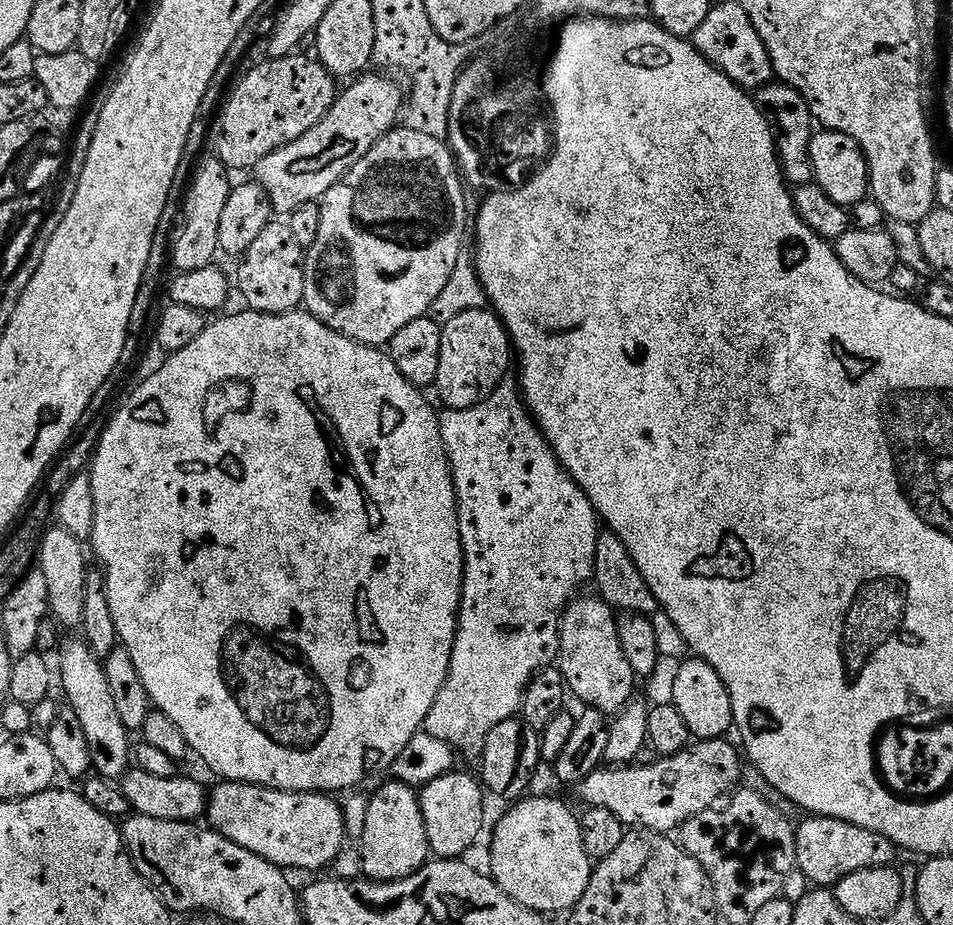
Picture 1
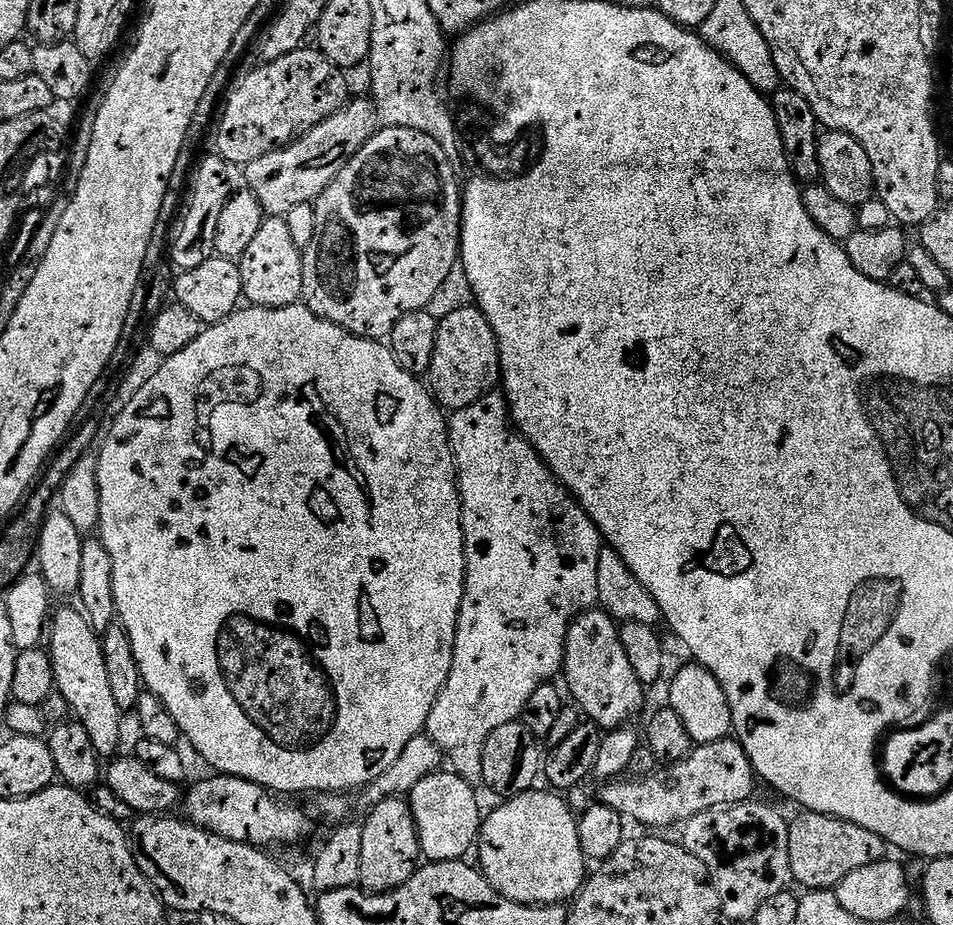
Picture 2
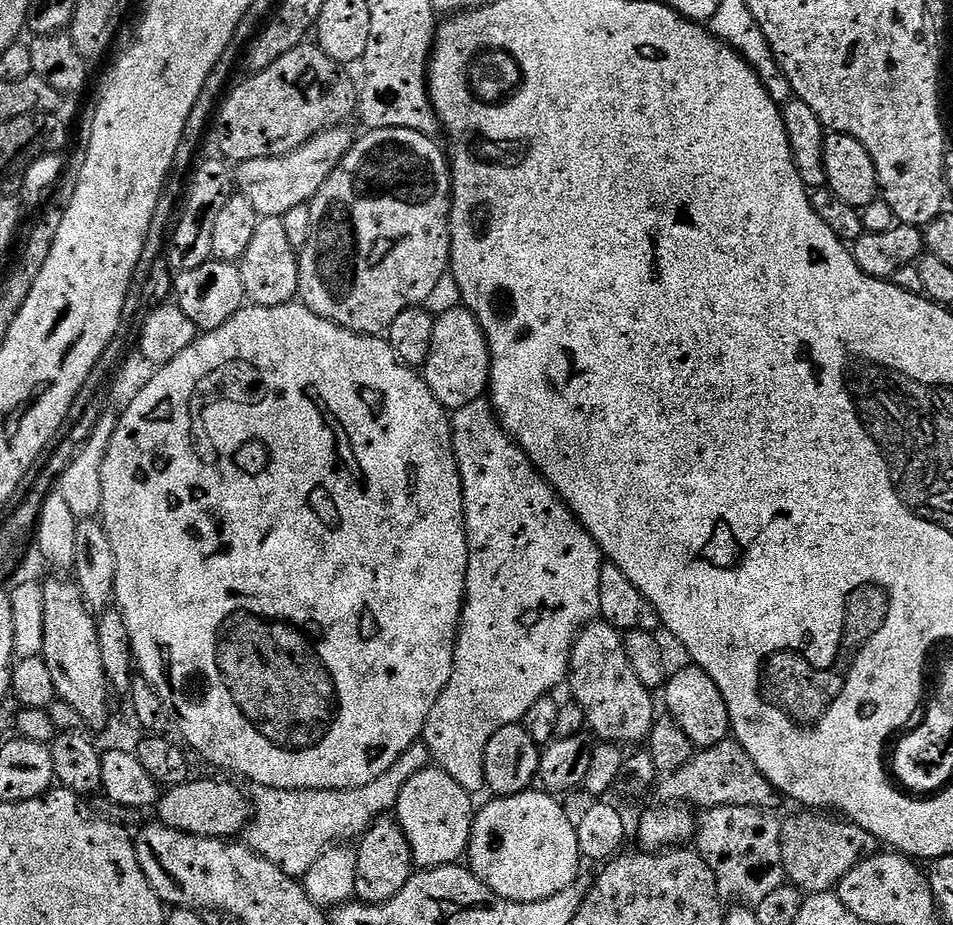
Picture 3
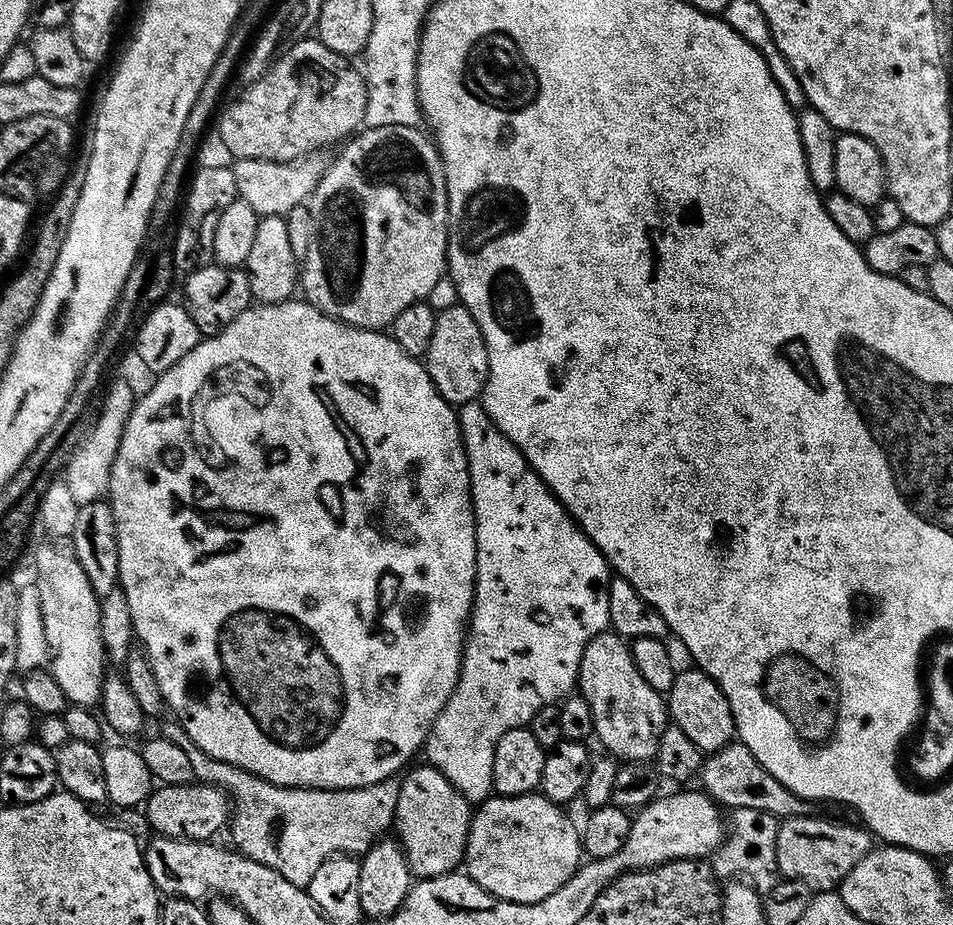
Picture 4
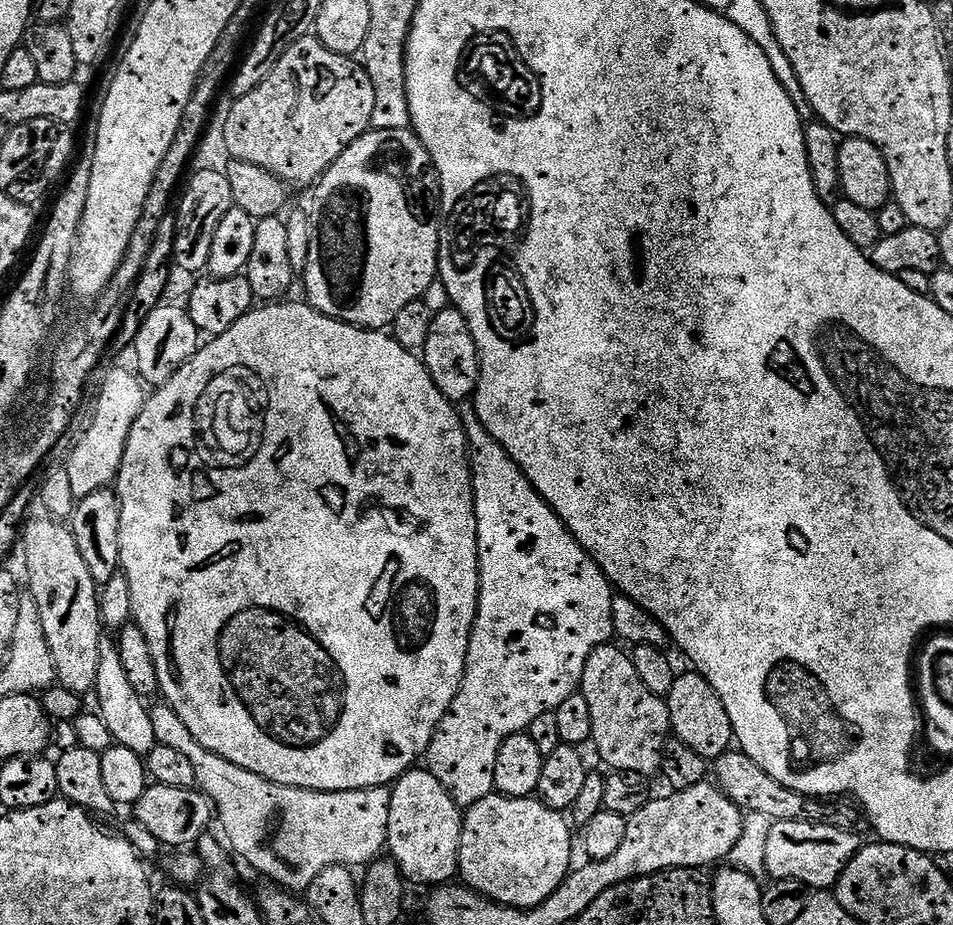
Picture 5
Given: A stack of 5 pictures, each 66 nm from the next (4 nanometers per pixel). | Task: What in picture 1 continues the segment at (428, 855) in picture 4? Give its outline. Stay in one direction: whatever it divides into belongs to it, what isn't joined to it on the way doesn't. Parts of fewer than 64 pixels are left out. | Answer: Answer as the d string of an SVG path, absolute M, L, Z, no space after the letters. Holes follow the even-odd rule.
M453 770L434 778L434 782L423 785L419 789L422 818L426 822L428 847L437 857L460 858L476 844L480 831L484 828L484 796L485 789L481 781L467 776L461 770Z

